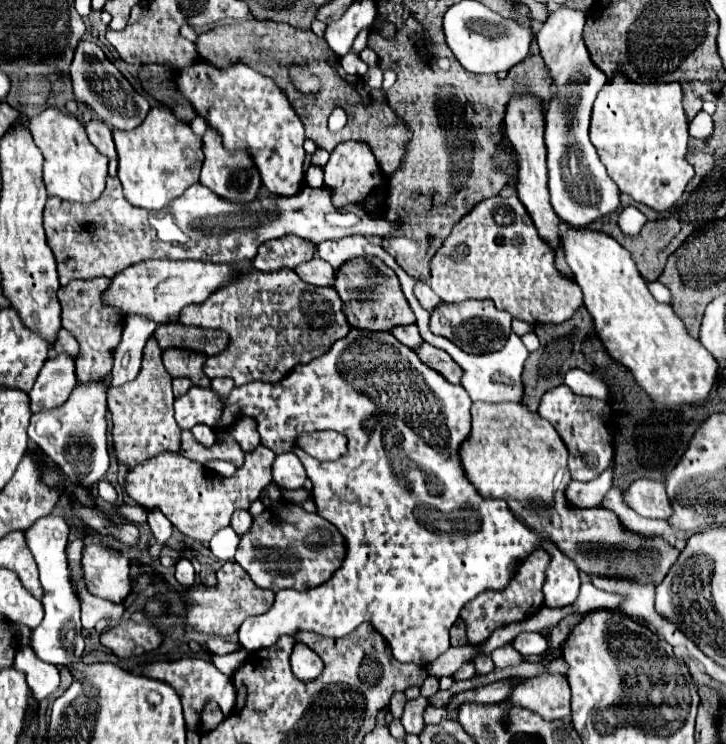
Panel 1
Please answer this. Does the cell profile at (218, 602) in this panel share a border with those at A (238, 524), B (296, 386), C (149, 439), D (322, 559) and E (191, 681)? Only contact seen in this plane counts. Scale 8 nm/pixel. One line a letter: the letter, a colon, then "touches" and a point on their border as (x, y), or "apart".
A: apart
B: touches (258, 614)
C: apart
D: touches (251, 579)
E: apart

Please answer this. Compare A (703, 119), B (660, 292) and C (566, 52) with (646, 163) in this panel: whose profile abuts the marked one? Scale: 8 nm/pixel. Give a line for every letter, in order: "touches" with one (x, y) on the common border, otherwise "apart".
A: touches (688, 131)
B: apart
C: touches (594, 146)

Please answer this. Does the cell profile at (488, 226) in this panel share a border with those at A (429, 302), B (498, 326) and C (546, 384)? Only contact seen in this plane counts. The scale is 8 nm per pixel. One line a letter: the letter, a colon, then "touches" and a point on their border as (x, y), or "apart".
A: touches (433, 291)
B: touches (482, 299)
C: touches (562, 322)

